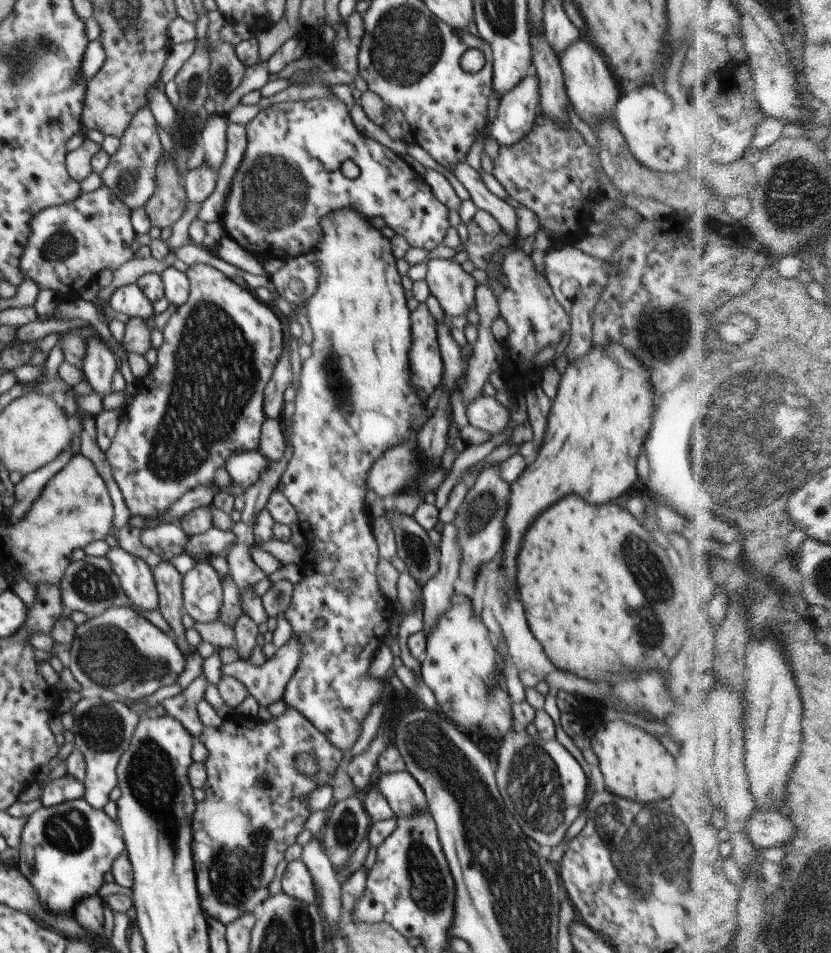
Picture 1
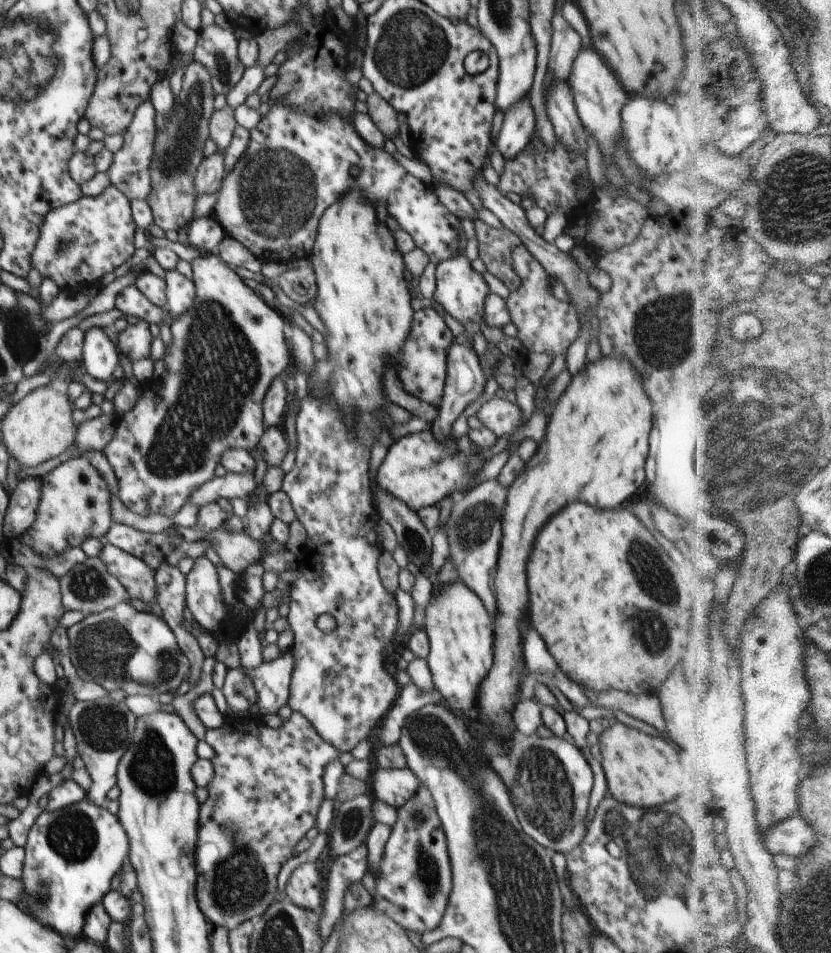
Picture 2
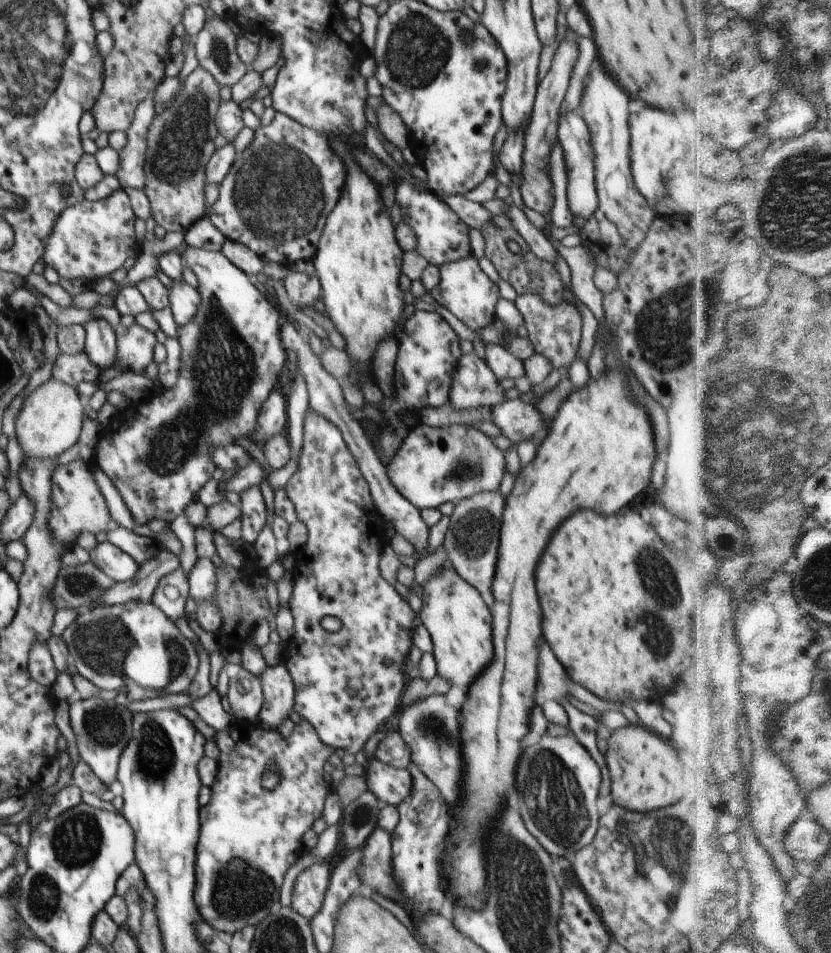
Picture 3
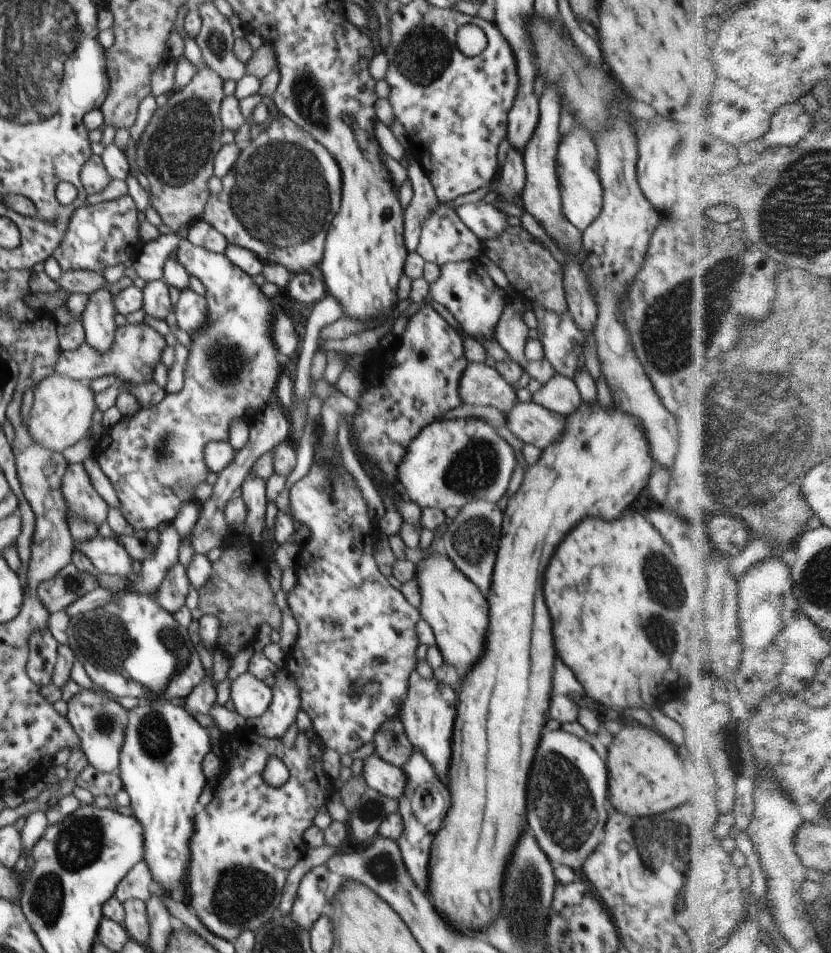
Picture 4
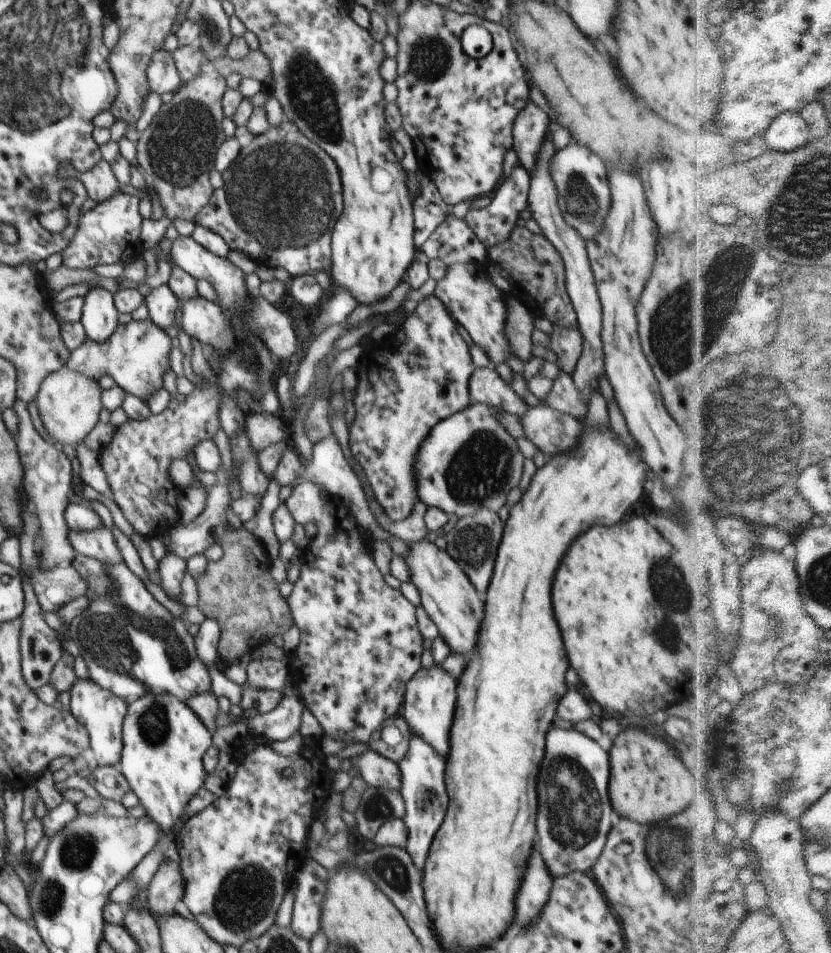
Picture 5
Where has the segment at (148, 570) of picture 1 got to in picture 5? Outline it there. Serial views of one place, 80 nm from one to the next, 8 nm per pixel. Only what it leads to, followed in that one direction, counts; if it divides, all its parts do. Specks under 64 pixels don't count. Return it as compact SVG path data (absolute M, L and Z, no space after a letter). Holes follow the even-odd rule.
M101 524L100 528L89 531L70 529L67 538L76 553L98 559L105 563L123 561L113 532Z

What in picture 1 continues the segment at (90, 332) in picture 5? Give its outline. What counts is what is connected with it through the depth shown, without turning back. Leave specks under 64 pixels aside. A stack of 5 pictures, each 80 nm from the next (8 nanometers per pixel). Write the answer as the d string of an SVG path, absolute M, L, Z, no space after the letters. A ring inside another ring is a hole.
M90 337L86 344L81 370L93 392L104 396L112 392L112 376L118 368L117 355L100 337Z

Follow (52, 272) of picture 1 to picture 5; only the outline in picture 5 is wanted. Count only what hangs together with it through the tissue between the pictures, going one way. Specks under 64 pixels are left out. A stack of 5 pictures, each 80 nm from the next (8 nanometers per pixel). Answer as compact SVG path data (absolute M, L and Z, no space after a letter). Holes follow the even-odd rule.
M117 191L94 209L82 213L70 244L60 253L63 265L71 269L91 269L98 264L125 264L140 257L144 251L140 238L144 219L138 213L139 200L136 196Z

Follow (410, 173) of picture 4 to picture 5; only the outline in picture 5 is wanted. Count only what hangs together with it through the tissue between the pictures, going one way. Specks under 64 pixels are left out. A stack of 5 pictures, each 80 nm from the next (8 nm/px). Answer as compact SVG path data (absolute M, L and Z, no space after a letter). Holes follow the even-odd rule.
M424 176L419 187L420 196L413 200L415 245L418 249L445 222L448 212L452 214L452 207L442 198L432 180Z

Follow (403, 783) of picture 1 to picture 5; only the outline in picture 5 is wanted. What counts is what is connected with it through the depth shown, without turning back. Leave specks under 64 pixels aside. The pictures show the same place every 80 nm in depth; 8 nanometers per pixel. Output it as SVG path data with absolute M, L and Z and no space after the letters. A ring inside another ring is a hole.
M370 747L355 756L351 762L360 771L360 776L368 786L392 790L399 790L401 787L399 766L393 760L383 757Z

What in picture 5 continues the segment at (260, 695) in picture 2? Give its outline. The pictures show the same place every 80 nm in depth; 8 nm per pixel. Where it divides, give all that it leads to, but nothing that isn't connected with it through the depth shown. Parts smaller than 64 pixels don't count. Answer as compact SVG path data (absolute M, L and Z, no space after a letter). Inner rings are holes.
M289 683L282 692L283 699L274 710L252 719L248 718L250 731L254 731L258 736L266 738L268 742L288 740L294 734L300 734L304 702L300 699L292 683Z

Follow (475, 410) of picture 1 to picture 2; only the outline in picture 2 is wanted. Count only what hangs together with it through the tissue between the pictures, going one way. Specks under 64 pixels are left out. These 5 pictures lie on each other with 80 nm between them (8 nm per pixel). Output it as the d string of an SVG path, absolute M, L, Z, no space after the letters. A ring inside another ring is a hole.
M496 396L485 402L476 416L498 437L512 436L525 423L518 404Z

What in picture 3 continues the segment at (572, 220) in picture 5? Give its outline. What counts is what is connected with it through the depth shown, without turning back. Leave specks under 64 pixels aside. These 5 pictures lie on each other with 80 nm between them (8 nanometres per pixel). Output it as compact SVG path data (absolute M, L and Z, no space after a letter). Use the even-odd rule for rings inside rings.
M559 112L557 137L562 147L565 172L567 174L567 199L570 212L573 216L589 219L598 208L598 197L595 183L594 149L590 146L590 130L578 112L564 115ZM566 116L566 118L564 118Z

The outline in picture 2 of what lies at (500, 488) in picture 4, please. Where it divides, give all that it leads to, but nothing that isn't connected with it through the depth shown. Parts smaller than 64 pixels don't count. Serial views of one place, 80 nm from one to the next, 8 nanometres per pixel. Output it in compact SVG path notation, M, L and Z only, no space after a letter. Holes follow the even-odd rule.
M430 428L408 434L388 450L386 460L378 470L376 486L398 497L412 510L419 511L424 507L434 506L450 494L458 497L463 490L471 488L472 480L478 476L487 461L480 450L472 442L470 434L459 439L454 439L450 434L443 441L435 439Z

